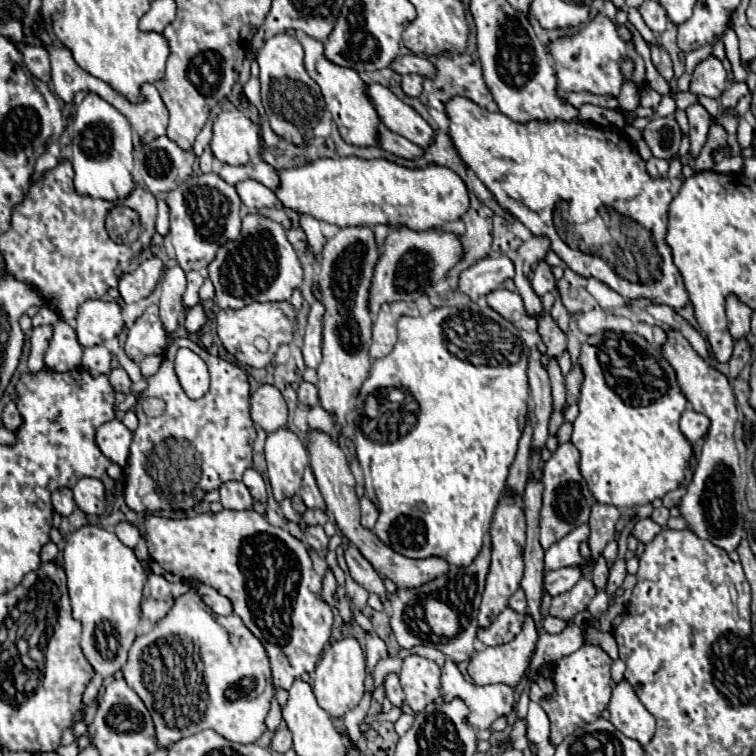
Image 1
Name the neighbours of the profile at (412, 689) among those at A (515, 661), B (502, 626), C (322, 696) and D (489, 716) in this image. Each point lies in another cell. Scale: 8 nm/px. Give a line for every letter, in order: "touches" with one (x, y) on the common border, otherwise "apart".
A: apart
B: apart
C: apart
D: touches (439, 681)

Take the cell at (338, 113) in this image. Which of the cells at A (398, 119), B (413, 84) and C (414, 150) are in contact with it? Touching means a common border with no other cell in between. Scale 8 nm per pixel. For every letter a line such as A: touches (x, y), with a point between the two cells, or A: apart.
A: touches (373, 104)
B: apart
C: touches (378, 136)

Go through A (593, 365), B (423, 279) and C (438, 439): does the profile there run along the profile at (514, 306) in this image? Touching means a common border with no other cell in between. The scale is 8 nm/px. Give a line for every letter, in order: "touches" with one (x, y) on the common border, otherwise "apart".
A: apart
B: apart
C: touches (499, 314)

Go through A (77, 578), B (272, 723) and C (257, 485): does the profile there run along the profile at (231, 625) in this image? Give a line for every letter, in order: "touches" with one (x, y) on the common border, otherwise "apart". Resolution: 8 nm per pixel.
A: touches (128, 651)
B: touches (267, 714)
C: apart

